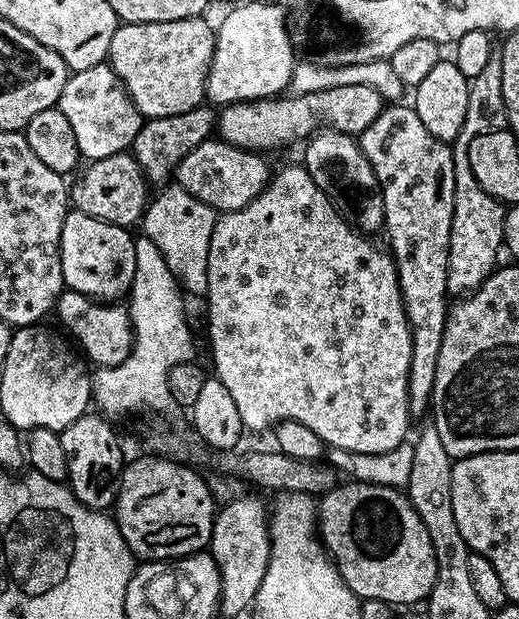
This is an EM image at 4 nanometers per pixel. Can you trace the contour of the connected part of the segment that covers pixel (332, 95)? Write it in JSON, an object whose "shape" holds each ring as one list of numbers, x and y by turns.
{"shape":[[340,85,320,93,287,94,285,97,253,99,250,103,225,104,217,116,216,131,225,143,243,147,245,151,267,153,273,147,301,144,319,129,361,136,362,131,376,121,383,106,382,95,376,93,376,89,368,89,368,85]]}

